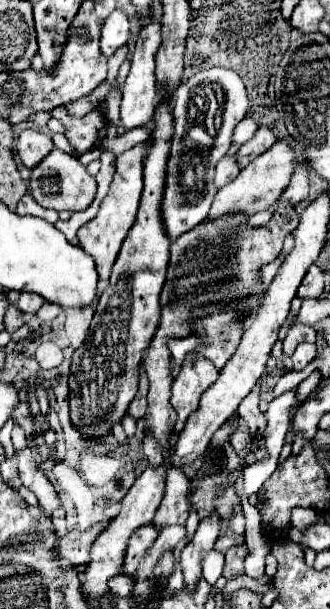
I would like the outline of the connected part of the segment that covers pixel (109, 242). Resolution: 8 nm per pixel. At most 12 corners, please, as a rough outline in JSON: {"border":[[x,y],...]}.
{"border":[[145,146],[117,156],[117,170],[79,246],[107,280],[135,222]]}

